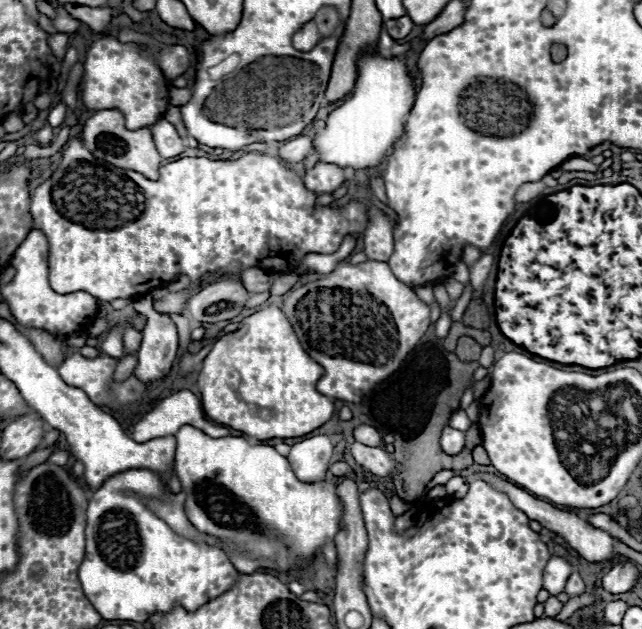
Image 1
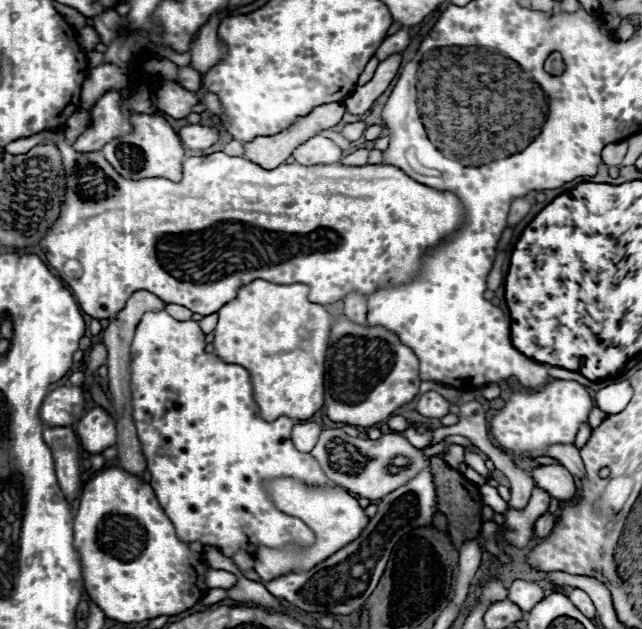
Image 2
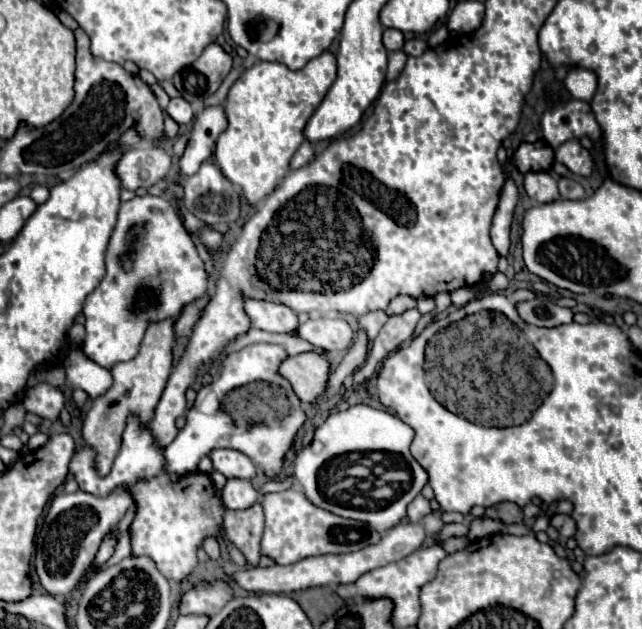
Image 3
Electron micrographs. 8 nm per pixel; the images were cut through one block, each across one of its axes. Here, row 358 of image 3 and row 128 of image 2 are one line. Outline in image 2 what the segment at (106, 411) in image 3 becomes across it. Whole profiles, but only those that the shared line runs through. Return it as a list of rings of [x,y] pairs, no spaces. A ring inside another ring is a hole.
[[[132,112],[128,116],[128,122],[132,124],[132,130],[124,136],[112,138],[102,148],[102,154],[116,168],[116,172],[124,174],[124,178],[168,178],[178,182],[182,178],[184,148],[168,120],[156,114]]]

